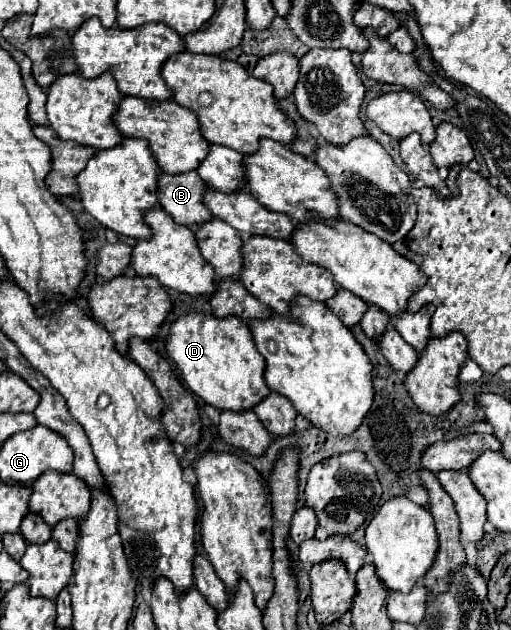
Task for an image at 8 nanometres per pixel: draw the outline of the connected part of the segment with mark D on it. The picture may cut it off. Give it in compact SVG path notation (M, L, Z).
M189 311L183 317L177 317L169 325L165 351L181 371L189 391L217 409L251 409L269 393L269 387L263 379L265 359L253 345L249 325L235 315L215 317Z

